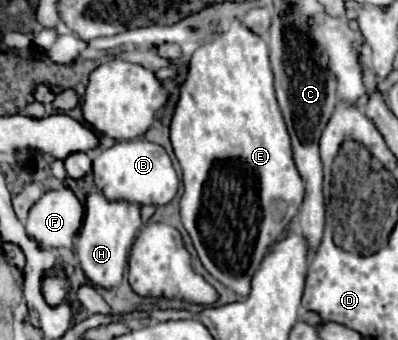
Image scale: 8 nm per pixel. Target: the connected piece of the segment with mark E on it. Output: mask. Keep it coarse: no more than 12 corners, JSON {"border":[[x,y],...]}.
{"border":[[262,37],[192,53],[170,139],[202,265],[248,297],[304,197]]}

